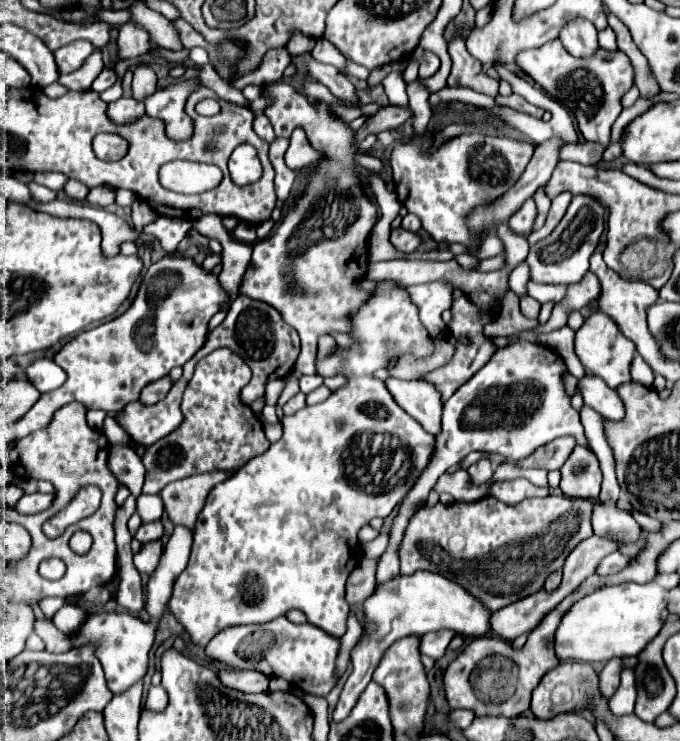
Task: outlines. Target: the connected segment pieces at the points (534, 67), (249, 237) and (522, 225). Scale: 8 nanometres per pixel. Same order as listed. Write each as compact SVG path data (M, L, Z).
M557 38L551 40L549 44L543 44L541 48L519 52L515 62L549 96L553 96L557 102L561 102L565 108L569 108L575 114L577 126L585 136L585 140L593 140L601 144L609 142L611 126L623 110L621 98L633 86L633 78L635 78L633 66L621 50L607 52L599 48L589 58L573 58Z
M241 221L239 224L233 229L233 236L237 238L237 240L253 243L257 240L257 235L255 232L255 228L253 226L247 226L244 229L241 229Z
M529 198L529 200L525 200L525 204L509 218L509 226L511 226L511 230L515 232L519 232L519 234L531 234L529 230L531 230L531 224L533 224L533 220L535 220L535 214L537 214L537 210L535 210L535 200L533 198Z

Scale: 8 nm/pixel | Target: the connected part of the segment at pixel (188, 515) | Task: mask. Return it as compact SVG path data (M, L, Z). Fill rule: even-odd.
M205 472L195 474L177 482L171 482L161 490L161 500L167 508L169 518L175 524L181 524L194 530L197 514L205 504L207 492L219 482L225 480L229 472Z

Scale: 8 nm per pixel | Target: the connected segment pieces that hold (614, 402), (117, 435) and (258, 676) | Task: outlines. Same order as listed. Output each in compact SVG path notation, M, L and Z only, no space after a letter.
M585 374L579 382L577 382L577 392L583 396L583 402L597 410L601 416L609 418L609 420L621 420L625 416L625 408L621 398L617 396L615 390L611 390L605 380L593 376L593 374Z
M103 425L102 432L111 444L129 444L129 434L119 427L119 425Z
M219 670L221 684L239 692L267 692L269 678L257 670Z

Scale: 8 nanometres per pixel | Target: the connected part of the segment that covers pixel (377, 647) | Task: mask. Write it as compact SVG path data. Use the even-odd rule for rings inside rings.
M429 570L415 572L413 576L395 576L385 584L377 584L373 594L363 602L363 612L365 612L363 616L365 634L351 652L353 672L349 674L343 686L341 698L333 712L333 722L345 720L345 714L351 712L357 698L371 682L373 670L377 668L383 652L393 644L393 640L411 634L423 636L425 632L443 630L443 628L465 636L483 636L489 632L489 618L491 618L491 612L485 610L483 604L475 600L471 594L467 594L459 584Z

